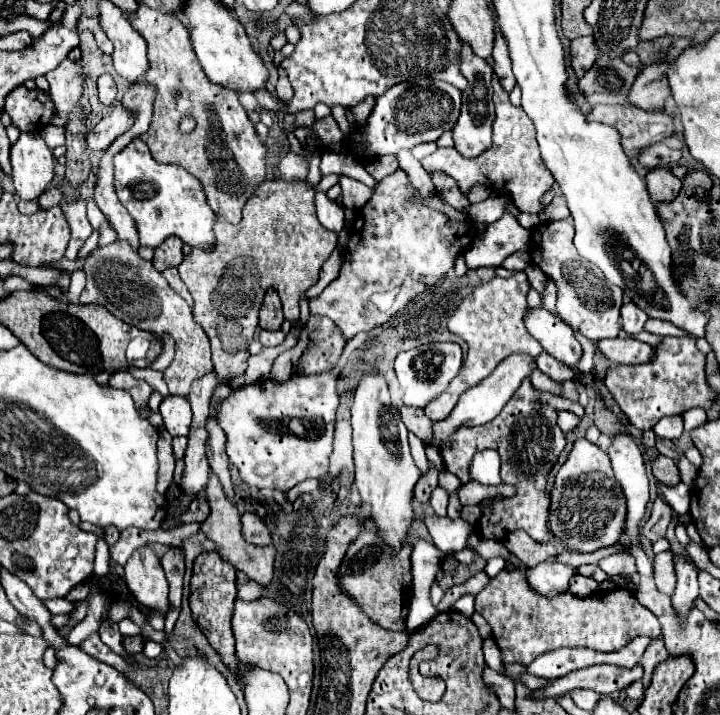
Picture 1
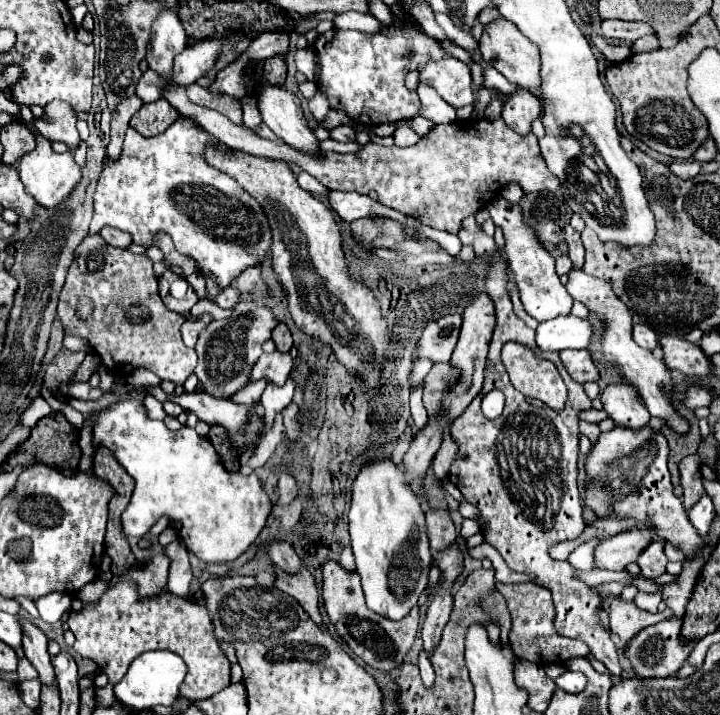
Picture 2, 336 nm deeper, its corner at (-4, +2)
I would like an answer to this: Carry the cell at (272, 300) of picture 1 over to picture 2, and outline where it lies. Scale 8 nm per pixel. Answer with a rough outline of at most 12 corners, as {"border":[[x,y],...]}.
{"border":[[285,324],[273,330],[273,342],[279,352],[293,348],[291,332]]}

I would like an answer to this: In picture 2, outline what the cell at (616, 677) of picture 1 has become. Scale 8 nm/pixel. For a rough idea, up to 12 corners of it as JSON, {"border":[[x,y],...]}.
{"border":[[681,618],[641,630],[625,656],[639,676],[673,676],[697,640]]}

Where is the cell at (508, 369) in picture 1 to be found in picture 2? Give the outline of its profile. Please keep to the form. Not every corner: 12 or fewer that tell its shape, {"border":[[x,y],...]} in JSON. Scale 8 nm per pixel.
{"border":[[561,314],[541,322],[541,350],[587,348],[593,336],[589,318]]}

